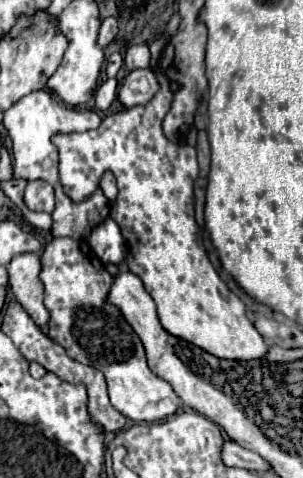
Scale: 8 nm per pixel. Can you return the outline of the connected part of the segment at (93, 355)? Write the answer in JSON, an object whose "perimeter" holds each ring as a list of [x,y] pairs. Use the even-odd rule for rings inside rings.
{"perimeter":[[[68,237],[52,239],[42,253],[40,279],[46,287],[44,305],[50,311],[48,335],[60,343],[72,359],[104,373],[114,409],[134,423],[160,421],[178,411],[180,397],[164,379],[148,369],[142,341],[120,311],[106,303],[114,279],[86,243]]]}

